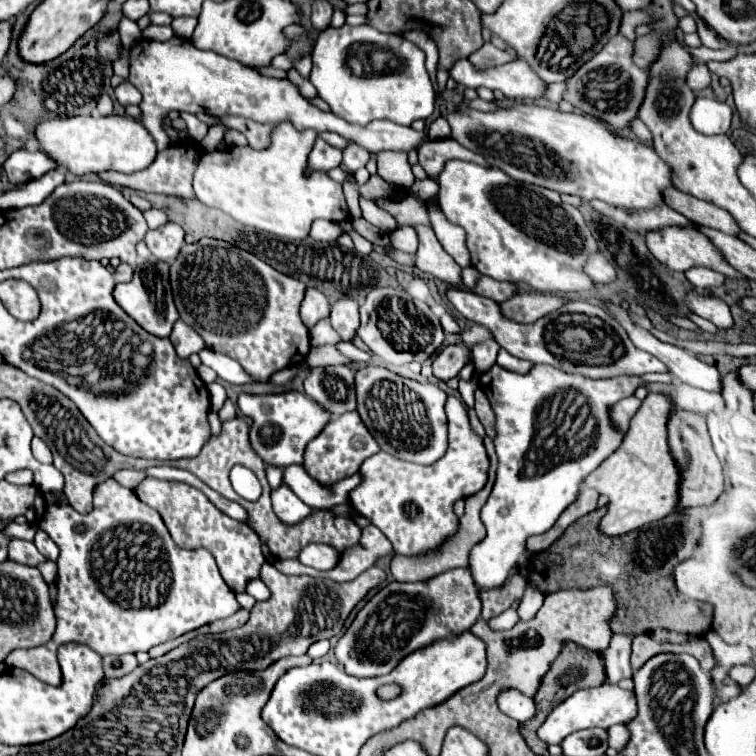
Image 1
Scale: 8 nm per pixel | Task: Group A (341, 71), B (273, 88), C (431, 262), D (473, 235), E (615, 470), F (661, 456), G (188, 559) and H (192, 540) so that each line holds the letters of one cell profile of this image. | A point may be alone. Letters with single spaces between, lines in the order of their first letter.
A
B
C
D
E F
G
H

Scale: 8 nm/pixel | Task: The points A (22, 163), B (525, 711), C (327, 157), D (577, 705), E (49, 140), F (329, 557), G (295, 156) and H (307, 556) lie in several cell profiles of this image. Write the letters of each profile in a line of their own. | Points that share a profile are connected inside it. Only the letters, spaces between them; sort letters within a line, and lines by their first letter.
A
B
C
D
E
F H
G

